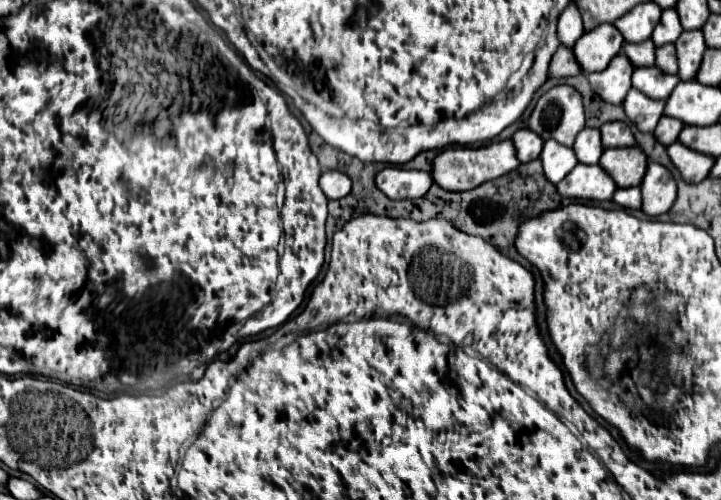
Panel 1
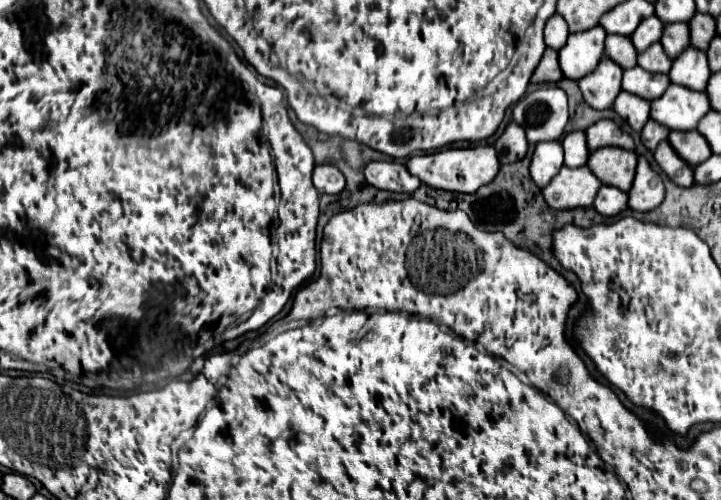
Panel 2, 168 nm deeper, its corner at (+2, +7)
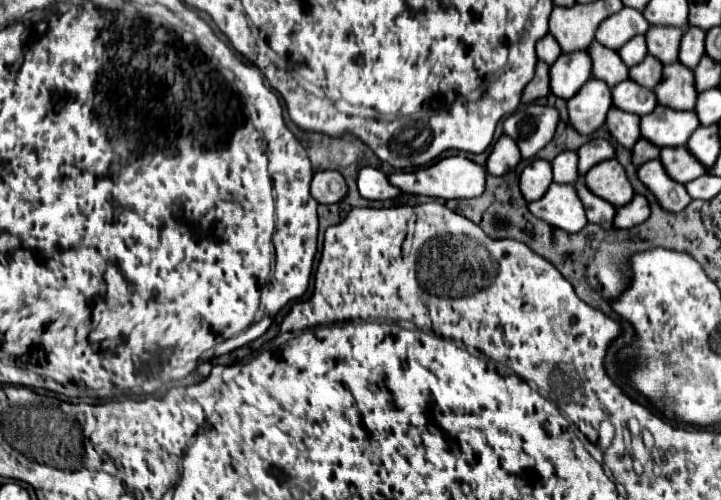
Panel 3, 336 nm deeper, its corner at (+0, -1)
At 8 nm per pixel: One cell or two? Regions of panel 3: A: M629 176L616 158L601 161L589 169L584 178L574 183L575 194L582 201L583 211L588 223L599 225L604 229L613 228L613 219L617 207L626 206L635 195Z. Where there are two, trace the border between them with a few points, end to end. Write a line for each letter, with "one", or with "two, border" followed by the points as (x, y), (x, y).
A: two, border (583, 178), (583, 183), (589, 190), (609, 202), (615, 208)

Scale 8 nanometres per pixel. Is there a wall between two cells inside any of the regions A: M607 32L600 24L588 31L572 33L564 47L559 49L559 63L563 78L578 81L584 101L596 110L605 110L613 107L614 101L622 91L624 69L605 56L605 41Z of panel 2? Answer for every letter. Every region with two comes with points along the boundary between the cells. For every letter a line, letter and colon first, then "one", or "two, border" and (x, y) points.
A: two, border (604, 55), (595, 66), (595, 69), (585, 74), (578, 81)

